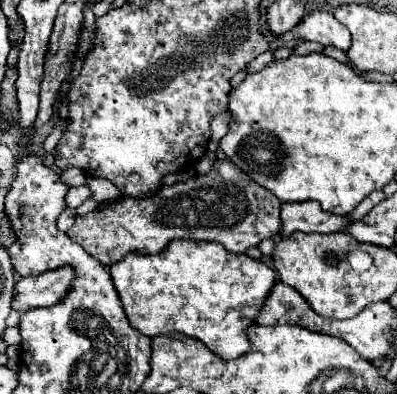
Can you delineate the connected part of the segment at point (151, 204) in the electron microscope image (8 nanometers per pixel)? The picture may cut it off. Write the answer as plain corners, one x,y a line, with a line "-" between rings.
223,158
217,160
207,174
197,174
185,182
163,186
153,198
137,200
121,196
115,202
99,204
97,210
85,216
75,216
75,224
67,234
107,268
121,262
129,252
157,254
175,238
219,242
229,252
239,254
281,232
279,212
281,202
275,194
257,186
243,170
237,170
229,158

